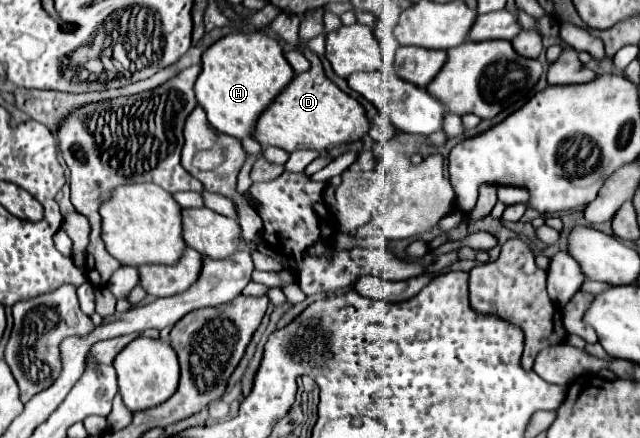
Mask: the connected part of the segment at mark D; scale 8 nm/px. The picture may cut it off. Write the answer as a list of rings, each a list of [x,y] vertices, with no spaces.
[[[307,51],[303,55],[311,61],[311,69],[301,75],[295,75],[283,95],[279,95],[269,105],[265,115],[257,119],[253,137],[263,147],[279,147],[287,153],[293,153],[297,149],[327,151],[365,137],[371,125],[363,105],[323,75],[323,65],[313,51]]]

